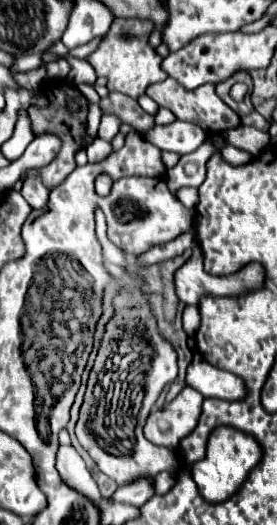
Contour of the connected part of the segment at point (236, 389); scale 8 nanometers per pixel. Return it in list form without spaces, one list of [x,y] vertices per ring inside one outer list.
[[[194,357],[193,363],[188,365],[185,382],[188,387],[198,389],[204,397],[235,401],[243,399],[247,394],[239,377],[224,370],[222,373],[220,369],[202,361],[202,357]]]

